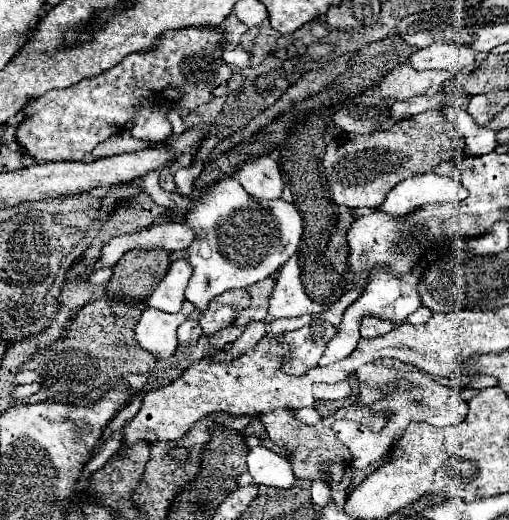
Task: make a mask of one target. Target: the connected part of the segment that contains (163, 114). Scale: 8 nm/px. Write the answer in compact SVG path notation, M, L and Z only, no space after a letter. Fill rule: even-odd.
M173 30L163 34L163 40L155 50L135 52L121 60L111 70L101 72L94 78L86 78L65 89L47 92L35 98L27 108L27 120L17 130L17 140L23 144L25 154L39 164L57 160L83 160L97 144L119 132L127 122L139 126L139 138L147 142L161 142L169 138L171 124L167 110L189 112L213 98L213 86L221 86L231 78L231 68L223 64L221 50L217 48L223 36L213 30ZM165 86L175 86L183 92L179 102L165 102L157 94ZM139 98L149 98L151 108L137 108Z

